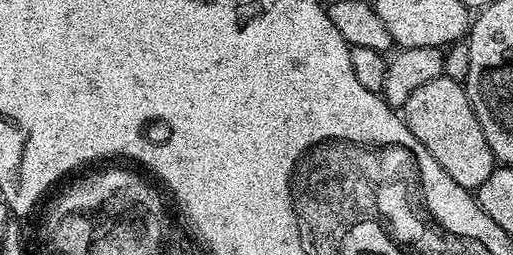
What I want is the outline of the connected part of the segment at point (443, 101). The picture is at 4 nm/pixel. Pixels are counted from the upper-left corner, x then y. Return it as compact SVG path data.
M448 78L433 79L428 85L420 85L412 97L400 108L400 114L406 120L408 129L412 129L412 137L436 157L440 169L470 192L477 192L484 181L494 172L496 160L488 140L484 138L484 129L480 129L480 121L476 121L476 113L466 96L465 86Z

